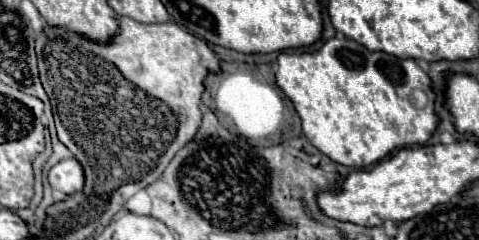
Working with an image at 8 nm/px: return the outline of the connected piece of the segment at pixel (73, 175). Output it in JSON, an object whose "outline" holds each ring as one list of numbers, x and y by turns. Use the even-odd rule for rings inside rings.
{"outline":[[68,158,58,162,56,166,50,168,48,172,48,182,52,186,54,192,60,194,74,194,82,188,84,184,84,176,82,176,82,166,78,164,78,160]]}

